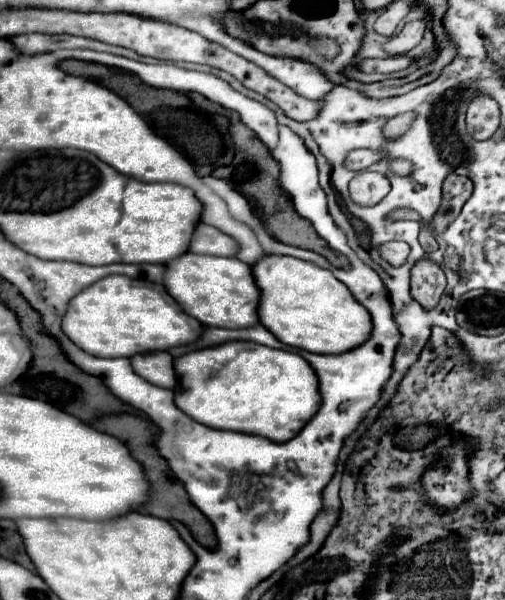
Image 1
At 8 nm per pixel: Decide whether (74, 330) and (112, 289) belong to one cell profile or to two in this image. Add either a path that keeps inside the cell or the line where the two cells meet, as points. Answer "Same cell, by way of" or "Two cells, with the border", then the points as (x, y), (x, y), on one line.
Same cell, by way of (72, 320), (90, 317)

